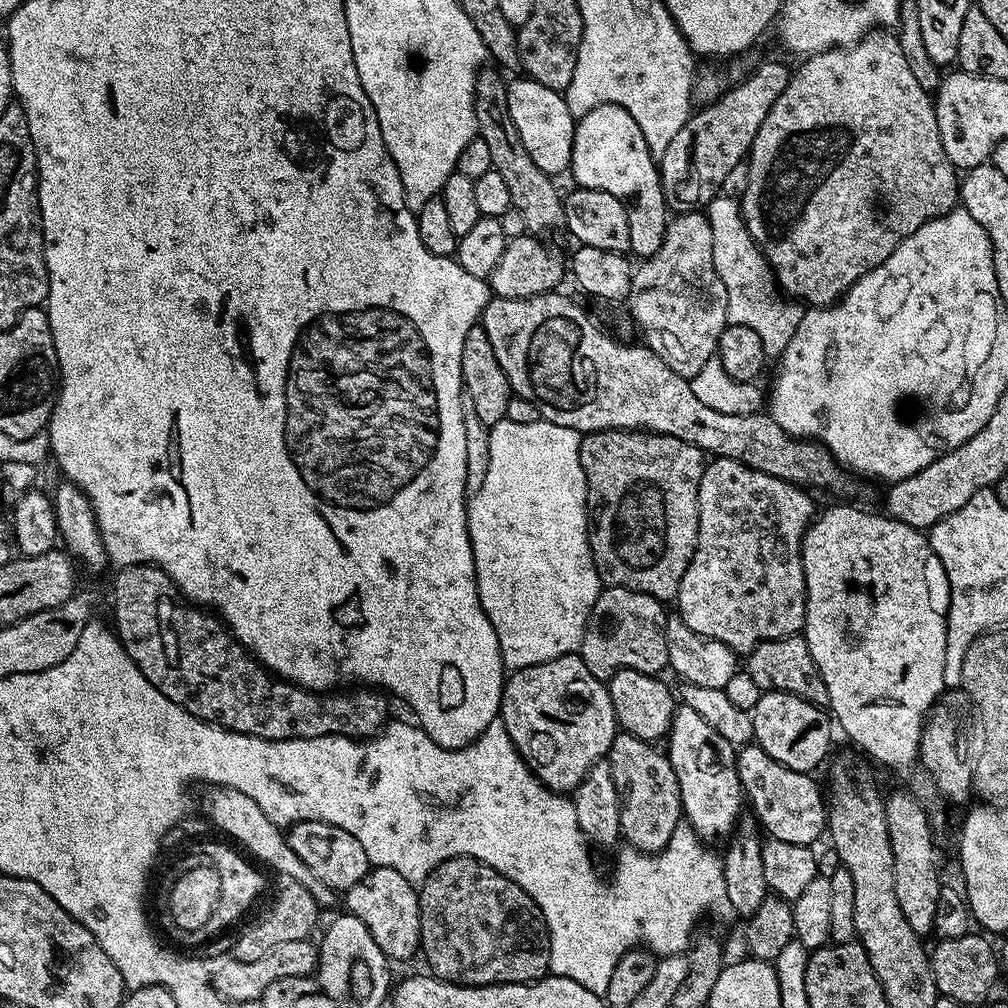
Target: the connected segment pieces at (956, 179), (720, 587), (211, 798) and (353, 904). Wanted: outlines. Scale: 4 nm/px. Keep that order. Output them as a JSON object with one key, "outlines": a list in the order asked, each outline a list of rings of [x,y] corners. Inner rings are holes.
{"outlines":[[[[869,34],[851,48],[831,48],[809,55],[805,59],[808,61],[797,72],[795,69],[789,75],[786,90],[782,90],[774,106],[770,106],[770,114],[766,114],[762,126],[758,126],[758,134],[754,134],[752,150],[746,160],[748,181],[745,192],[738,196],[745,228],[771,268],[775,283],[783,291],[785,288],[793,301],[803,302],[808,306],[835,304],[850,290],[850,286],[854,286],[854,282],[858,282],[858,278],[886,262],[886,258],[890,258],[890,254],[894,254],[897,246],[910,234],[914,234],[918,226],[951,212],[957,207],[960,199],[961,177],[950,158],[946,156],[946,150],[942,148],[942,134],[938,132],[933,97],[929,89],[918,86],[918,81],[906,62],[906,54],[902,54],[899,39],[895,35],[888,35],[892,34]]],[[[716,458],[705,463],[702,482],[698,486],[698,542],[694,550],[694,558],[690,558],[690,566],[686,566],[686,574],[682,574],[682,582],[678,586],[678,594],[674,601],[678,606],[678,615],[694,634],[702,634],[706,638],[714,638],[737,654],[747,654],[756,649],[757,644],[764,640],[780,640],[784,636],[797,635],[803,629],[806,618],[806,602],[808,601],[808,588],[804,584],[804,559],[802,558],[802,546],[804,545],[804,534],[808,530],[817,515],[818,507],[807,496],[805,489],[799,484],[791,484],[788,480],[774,478],[762,470],[754,470],[737,460],[730,458]]],[[[212,786],[205,792],[208,793],[204,796],[203,815],[212,824],[213,822],[216,823],[229,836],[225,836],[229,841],[235,842],[245,853],[250,854],[253,861],[270,866],[274,871],[284,874],[285,879],[301,882],[322,908],[328,908],[335,900],[338,900],[336,890],[315,878],[314,872],[306,866],[298,854],[294,853],[283,829],[268,818],[266,814],[262,814],[258,802],[254,802],[252,798],[246,798],[246,794],[242,794],[233,788]]],[[[373,867],[362,882],[343,893],[342,900],[348,903],[347,911],[351,915],[366,922],[370,938],[378,942],[382,954],[386,954],[389,961],[408,960],[421,951],[419,891],[417,885],[406,882],[398,870]]]]}

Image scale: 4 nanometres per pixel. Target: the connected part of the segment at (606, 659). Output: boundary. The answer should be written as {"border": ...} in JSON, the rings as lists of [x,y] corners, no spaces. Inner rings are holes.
{"border":[[[605,587],[594,602],[592,613],[588,616],[588,625],[580,643],[578,655],[586,662],[586,670],[597,676],[599,680],[607,681],[615,672],[623,668],[638,670],[649,674],[660,674],[668,668],[668,647],[666,646],[666,626],[669,613],[664,612],[665,605],[650,594],[642,594],[629,588]]]}

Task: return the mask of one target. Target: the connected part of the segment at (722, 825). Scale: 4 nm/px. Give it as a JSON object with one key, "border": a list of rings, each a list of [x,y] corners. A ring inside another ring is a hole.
{"border":[[[681,703],[677,707],[672,719],[672,729],[666,737],[666,755],[674,774],[678,778],[678,790],[680,791],[680,807],[682,816],[692,829],[700,835],[705,842],[712,842],[721,836],[727,837],[735,829],[741,819],[740,807],[745,807],[746,797],[743,788],[740,787],[738,770],[736,769],[737,749],[714,726],[708,725],[696,711],[690,710],[690,706]]]}

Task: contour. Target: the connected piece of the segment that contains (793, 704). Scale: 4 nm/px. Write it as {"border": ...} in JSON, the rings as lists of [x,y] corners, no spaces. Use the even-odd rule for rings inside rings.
{"border":[[[764,692],[758,698],[758,706],[752,708],[751,714],[755,743],[766,754],[770,754],[770,758],[782,762],[782,766],[812,774],[824,759],[829,759],[828,747],[832,744],[834,724],[821,705],[806,702],[794,694]]]}

